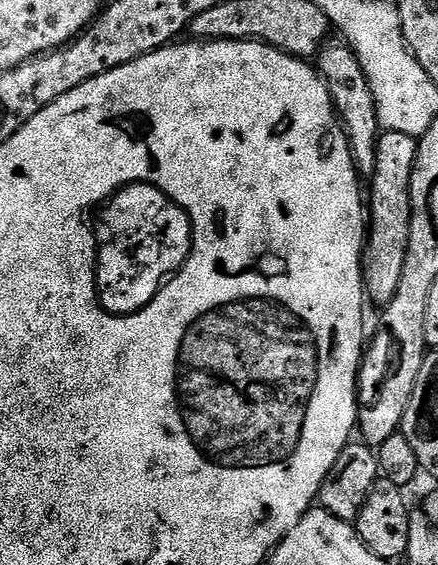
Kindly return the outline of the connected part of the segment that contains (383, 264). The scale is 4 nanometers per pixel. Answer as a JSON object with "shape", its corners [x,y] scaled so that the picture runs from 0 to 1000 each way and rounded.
{"shape":[[[872,234],[858,258],[854,310],[840,319],[840,416],[831,427],[831,517],[861,542],[895,535],[913,483],[922,478],[922,450],[932,450],[936,412],[936,324],[950,287],[954,248],[932,237]]]}

